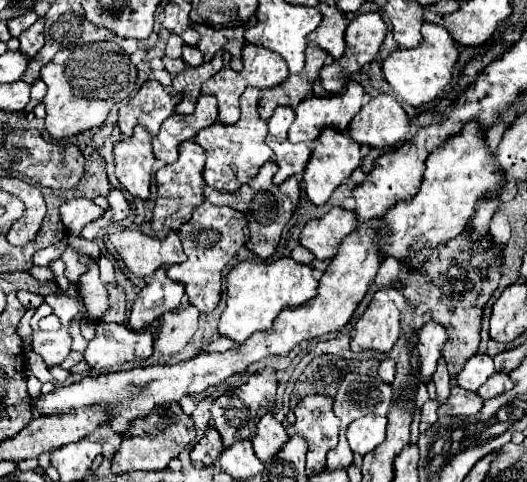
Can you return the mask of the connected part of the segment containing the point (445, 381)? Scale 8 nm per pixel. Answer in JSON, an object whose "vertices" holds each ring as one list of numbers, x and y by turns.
{"vertices":[[443,357,437,361,437,371,433,375,433,383,437,387,437,401,445,403,449,399,449,391,451,391,451,375,447,373,447,365,445,365]]}

